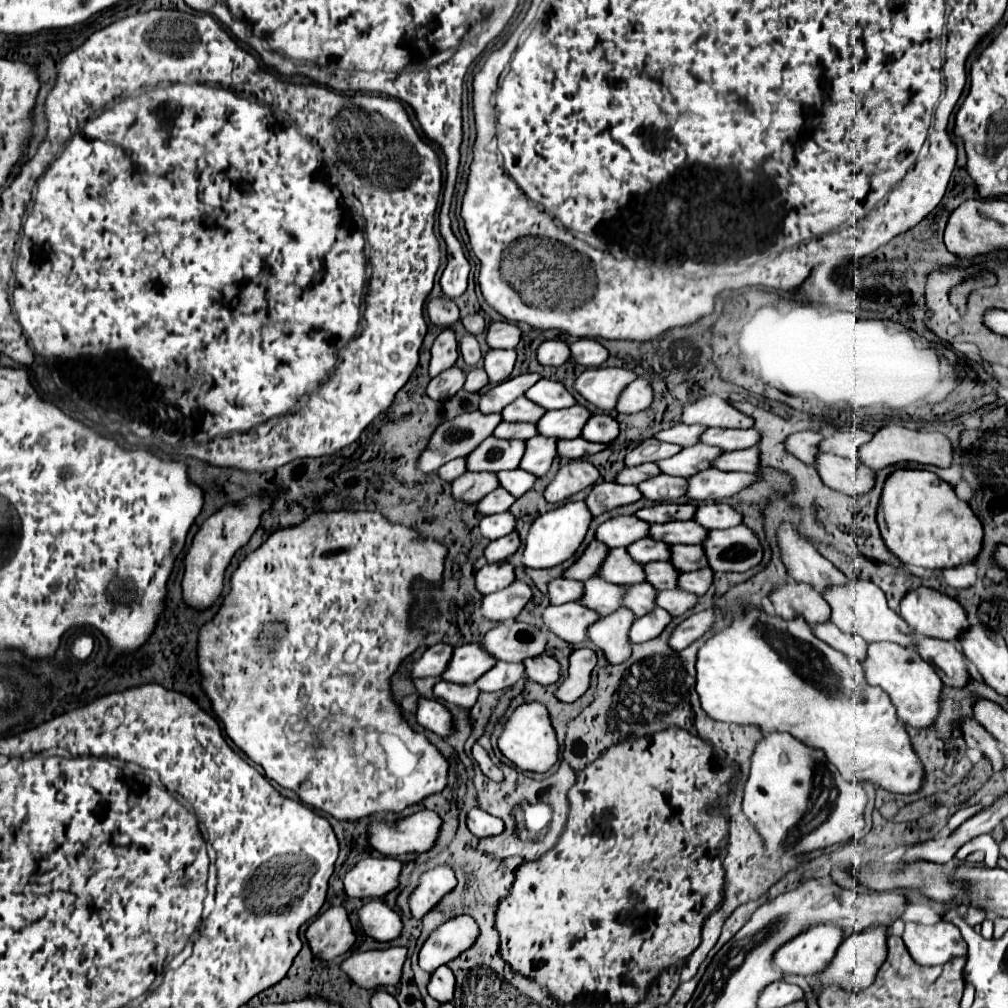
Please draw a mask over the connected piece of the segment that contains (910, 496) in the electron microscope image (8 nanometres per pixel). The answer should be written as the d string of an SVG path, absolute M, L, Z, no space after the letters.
M911 469L895 471L885 483L885 489L879 501L879 511L877 511L877 523L881 529L881 537L893 555L897 555L903 563L931 569L931 571L943 571L949 567L971 563L977 559L983 547L981 521L975 517L971 507L955 495L949 483L941 481L935 473L929 473L929 471L911 471Z

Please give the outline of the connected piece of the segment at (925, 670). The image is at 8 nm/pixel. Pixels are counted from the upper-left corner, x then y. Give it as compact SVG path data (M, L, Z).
M871 643L869 655L863 661L865 677L871 685L881 687L897 709L897 717L915 729L933 727L941 709L941 679L935 673L935 667L921 659L921 655L913 649L903 649L895 643Z

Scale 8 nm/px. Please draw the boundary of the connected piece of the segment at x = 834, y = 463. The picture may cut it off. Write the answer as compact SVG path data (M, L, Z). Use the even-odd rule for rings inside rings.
M819 453L815 465L827 487L847 493L855 499L869 493L877 479L875 473L867 469L859 459L845 459L829 453Z

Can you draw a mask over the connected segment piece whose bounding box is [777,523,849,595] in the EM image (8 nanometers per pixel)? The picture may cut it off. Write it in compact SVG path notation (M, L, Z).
M781 525L777 533L781 551L783 551L783 563L789 571L789 577L795 581L807 583L817 593L825 593L829 585L847 585L849 579L839 569L835 569L809 541L799 537L799 533L791 525Z

